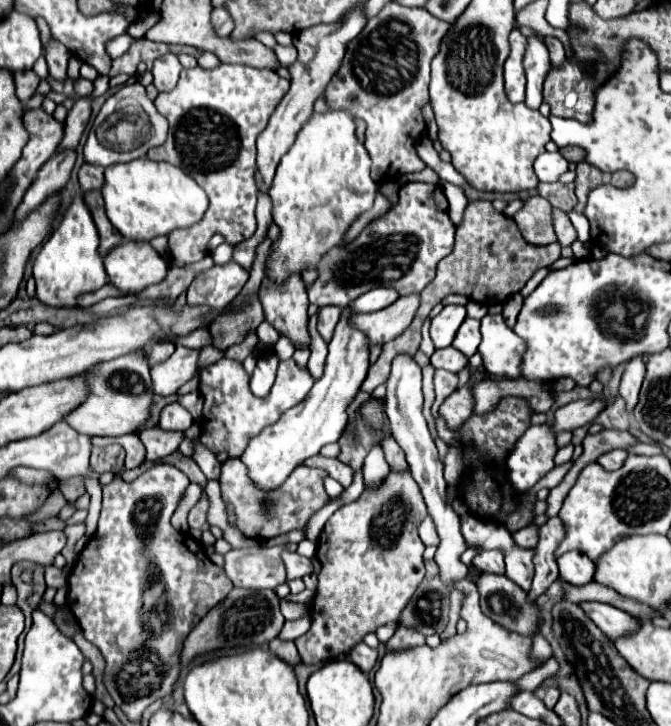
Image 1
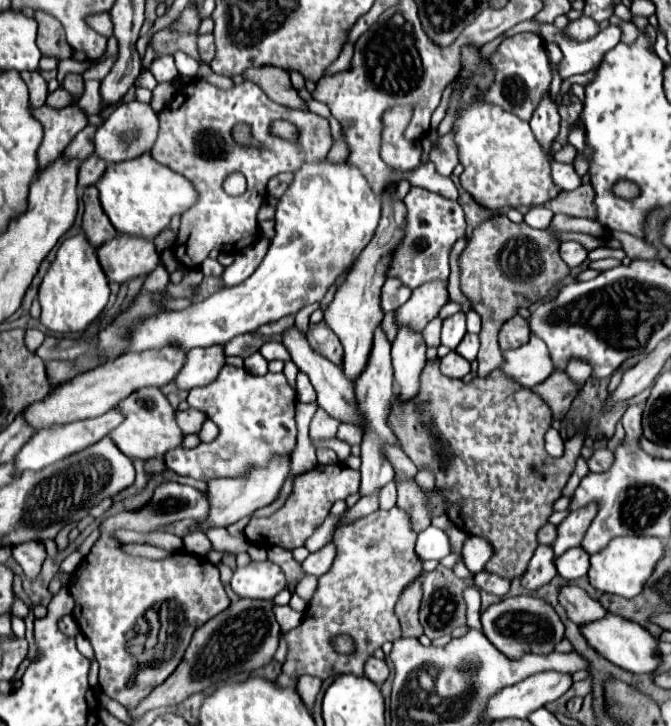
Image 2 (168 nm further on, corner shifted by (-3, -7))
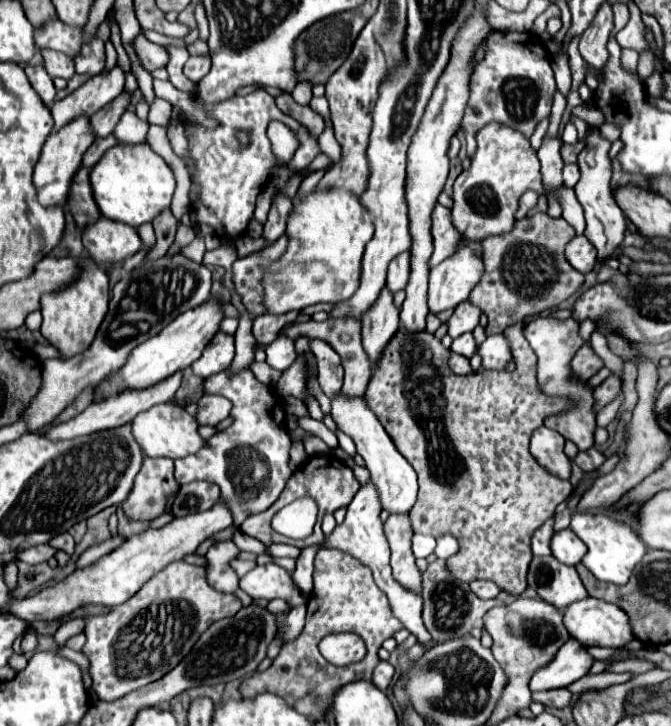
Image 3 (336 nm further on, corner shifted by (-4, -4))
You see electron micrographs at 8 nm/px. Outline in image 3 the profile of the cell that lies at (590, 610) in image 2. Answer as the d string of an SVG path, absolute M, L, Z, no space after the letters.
M534 557L530 561L528 585L540 599L562 611L570 603L588 597L576 569L556 561L554 557Z

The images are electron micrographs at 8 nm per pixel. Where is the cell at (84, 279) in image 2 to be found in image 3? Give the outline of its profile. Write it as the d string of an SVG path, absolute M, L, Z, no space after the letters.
M86 255L78 257L78 263L82 267L82 277L68 285L68 289L62 289L60 293L50 293L48 297L42 297L42 327L40 333L44 339L54 345L60 353L60 359L74 357L90 347L90 343L96 337L96 331L108 313L108 277L106 273Z

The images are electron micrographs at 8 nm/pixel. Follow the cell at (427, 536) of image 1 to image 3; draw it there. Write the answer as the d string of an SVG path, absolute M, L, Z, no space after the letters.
M414 535L412 537L412 551L416 557L428 557L436 547L436 539L430 535Z

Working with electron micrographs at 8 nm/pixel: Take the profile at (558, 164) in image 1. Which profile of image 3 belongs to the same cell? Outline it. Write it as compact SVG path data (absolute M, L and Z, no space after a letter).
M564 165L564 185L566 187L574 187L580 179L580 171L578 165Z

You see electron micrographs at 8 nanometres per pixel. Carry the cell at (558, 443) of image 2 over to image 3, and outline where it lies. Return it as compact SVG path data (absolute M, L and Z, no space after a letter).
M548 427L536 429L532 433L530 453L550 475L560 479L570 477L570 459L564 455L564 437L560 433Z

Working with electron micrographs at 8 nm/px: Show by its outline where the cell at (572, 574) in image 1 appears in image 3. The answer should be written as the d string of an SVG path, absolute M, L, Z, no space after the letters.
M572 529L556 531L550 539L550 549L552 549L552 555L566 565L580 563L586 553L586 545L576 537L576 533L572 533Z

